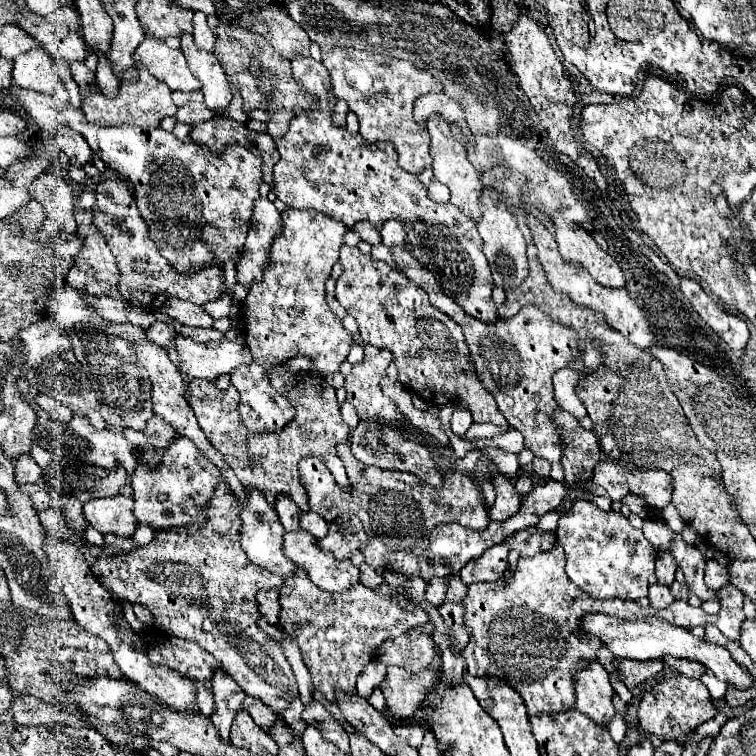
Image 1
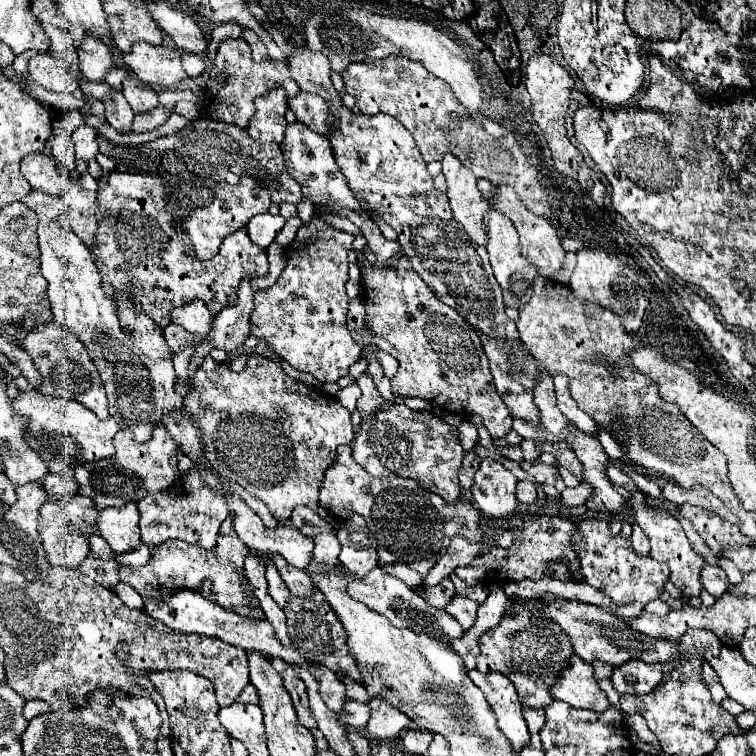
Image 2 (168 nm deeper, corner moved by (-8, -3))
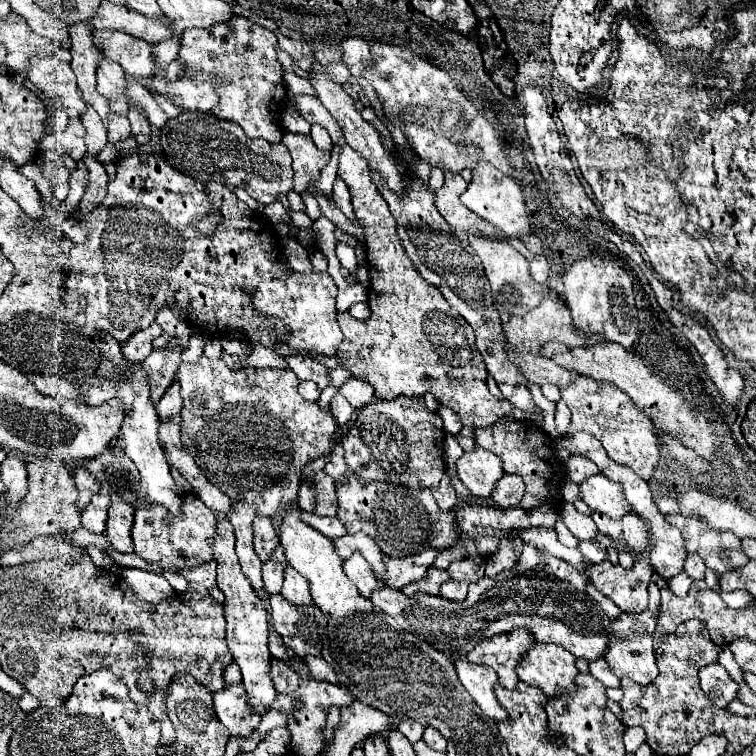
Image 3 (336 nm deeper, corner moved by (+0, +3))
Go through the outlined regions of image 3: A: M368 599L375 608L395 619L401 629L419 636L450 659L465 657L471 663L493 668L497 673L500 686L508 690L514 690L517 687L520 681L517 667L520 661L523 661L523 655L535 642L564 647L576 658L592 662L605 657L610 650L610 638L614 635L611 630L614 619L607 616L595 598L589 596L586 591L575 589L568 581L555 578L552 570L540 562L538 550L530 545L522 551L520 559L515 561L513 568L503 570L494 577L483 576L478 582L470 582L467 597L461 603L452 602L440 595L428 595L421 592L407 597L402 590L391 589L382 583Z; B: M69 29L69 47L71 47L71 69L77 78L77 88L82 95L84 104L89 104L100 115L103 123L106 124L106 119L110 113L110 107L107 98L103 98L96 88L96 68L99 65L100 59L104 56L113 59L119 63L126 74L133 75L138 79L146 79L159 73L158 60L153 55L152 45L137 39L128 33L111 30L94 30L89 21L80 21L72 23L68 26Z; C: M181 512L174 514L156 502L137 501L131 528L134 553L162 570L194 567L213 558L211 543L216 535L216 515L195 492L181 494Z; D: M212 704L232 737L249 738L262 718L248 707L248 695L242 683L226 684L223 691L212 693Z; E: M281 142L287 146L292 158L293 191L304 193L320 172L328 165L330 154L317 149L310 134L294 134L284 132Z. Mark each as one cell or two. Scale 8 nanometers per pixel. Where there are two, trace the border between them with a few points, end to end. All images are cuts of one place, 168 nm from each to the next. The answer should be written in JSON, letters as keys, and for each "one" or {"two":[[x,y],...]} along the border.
{"A":{"two":[[535,641],[531,632],[525,626],[516,626],[506,632],[483,637],[465,657]]},"B":{"two":[[94,30],[93,40],[96,47],[104,55]]},"C":"one","D":"one","E":"one"}

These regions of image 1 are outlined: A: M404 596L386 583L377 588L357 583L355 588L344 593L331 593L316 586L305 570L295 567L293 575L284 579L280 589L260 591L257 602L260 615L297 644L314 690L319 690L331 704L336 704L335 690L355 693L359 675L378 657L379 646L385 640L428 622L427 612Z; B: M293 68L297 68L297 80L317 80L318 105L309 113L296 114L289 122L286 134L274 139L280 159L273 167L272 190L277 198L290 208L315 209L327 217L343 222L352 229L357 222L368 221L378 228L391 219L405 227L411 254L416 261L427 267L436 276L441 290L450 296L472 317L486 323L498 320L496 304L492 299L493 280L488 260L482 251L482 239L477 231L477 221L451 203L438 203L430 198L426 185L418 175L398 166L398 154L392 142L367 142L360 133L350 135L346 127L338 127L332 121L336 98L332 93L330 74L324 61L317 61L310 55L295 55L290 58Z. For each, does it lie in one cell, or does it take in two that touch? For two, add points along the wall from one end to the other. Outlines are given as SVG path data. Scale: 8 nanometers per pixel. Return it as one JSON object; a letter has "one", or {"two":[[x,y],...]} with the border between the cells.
{"A":{"two":[[279,589],[277,596],[279,604],[277,625]]},"B":"one"}

